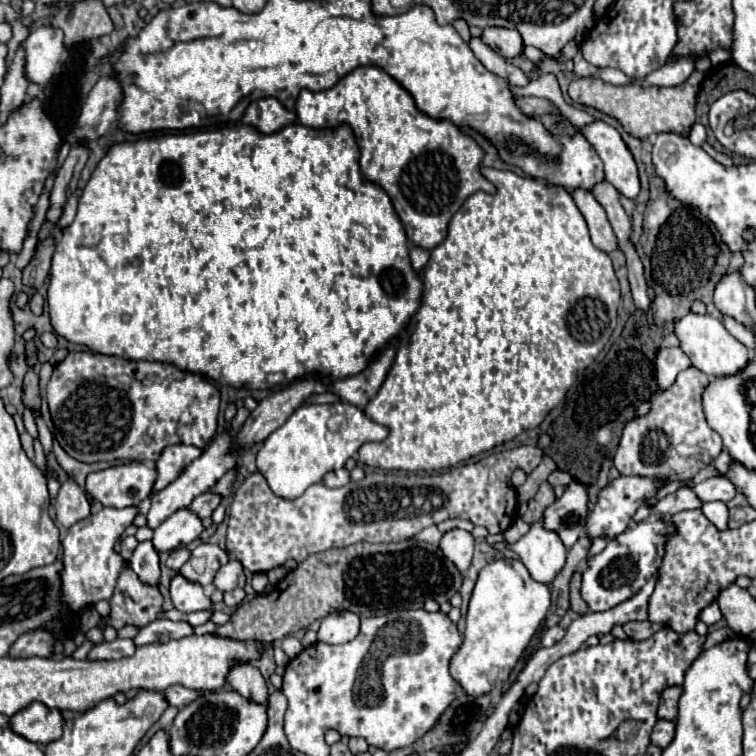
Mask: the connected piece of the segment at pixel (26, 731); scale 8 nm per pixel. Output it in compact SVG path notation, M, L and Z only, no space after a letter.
M35 701L27 709L21 709L19 713L11 715L9 725L17 735L33 743L47 745L61 737L63 717L59 709L47 709L43 703Z

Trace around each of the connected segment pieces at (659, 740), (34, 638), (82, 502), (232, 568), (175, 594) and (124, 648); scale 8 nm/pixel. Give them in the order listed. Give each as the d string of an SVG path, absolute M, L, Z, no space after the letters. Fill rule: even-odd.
M659 719L655 729L653 729L653 735L651 735L651 743L659 745L661 749L665 749L673 737L675 737L675 721L667 721L667 719Z
M37 629L35 633L23 633L23 637L19 637L19 641L15 641L15 645L11 647L9 657L49 657L53 651L53 643L53 635L45 629Z
M73 479L61 485L55 501L55 511L59 525L63 525L65 529L89 515L89 499Z
M229 559L227 565L219 567L215 579L213 579L213 585L219 589L219 591L231 591L231 589L237 589L237 587L243 587L245 585L245 573L243 573L243 565L237 561L237 559Z
M175 573L171 577L171 601L175 605L175 609L183 611L183 613L195 613L195 611L203 611L203 609L211 609L211 599L205 595L203 587L195 581L189 581L187 577L183 577L181 573Z
M115 639L111 643L99 643L95 645L87 659L121 659L135 653L135 643L131 639Z

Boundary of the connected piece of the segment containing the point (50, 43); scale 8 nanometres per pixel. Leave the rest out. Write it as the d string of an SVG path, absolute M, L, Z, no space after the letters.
M43 25L29 31L27 37L27 77L33 83L49 83L57 73L65 51L63 31Z

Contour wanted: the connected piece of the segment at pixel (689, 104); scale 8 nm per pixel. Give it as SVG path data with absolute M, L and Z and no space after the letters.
M693 71L685 83L675 87L655 87L655 85L641 87L639 83L627 85L627 87L615 87L615 85L603 83L597 77L577 77L569 85L569 97L573 101L579 101L583 105L589 105L593 109L599 109L615 117L627 133L639 139L649 137L651 133L661 133L661 131L689 135L689 129L695 123L695 95L699 91L703 77L705 77L703 73Z

